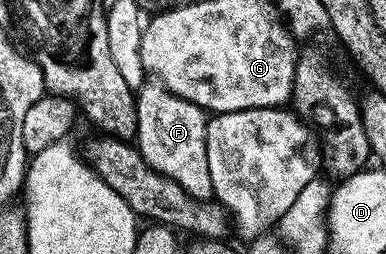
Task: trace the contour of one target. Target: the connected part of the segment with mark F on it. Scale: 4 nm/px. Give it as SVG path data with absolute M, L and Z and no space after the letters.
M146 82L136 92L136 113L138 114L138 126L136 127L135 143L140 149L142 158L158 174L178 182L186 194L196 200L205 202L213 199L212 183L210 182L210 166L206 162L206 126L209 117L203 108L191 104L189 100L178 98L168 88L159 82Z

